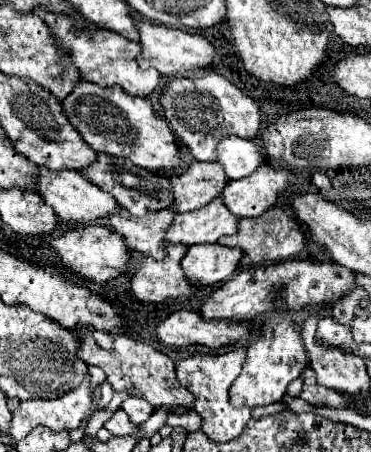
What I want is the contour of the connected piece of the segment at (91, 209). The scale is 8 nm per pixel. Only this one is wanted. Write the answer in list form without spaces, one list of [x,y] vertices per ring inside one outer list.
[[[41,168],[39,182],[35,184],[35,190],[41,194],[41,198],[57,212],[57,216],[63,222],[77,222],[77,224],[93,224],[99,218],[109,218],[113,214],[121,212],[121,206],[117,200],[91,184],[83,174],[71,172],[71,170],[59,170],[53,172],[49,168]]]

